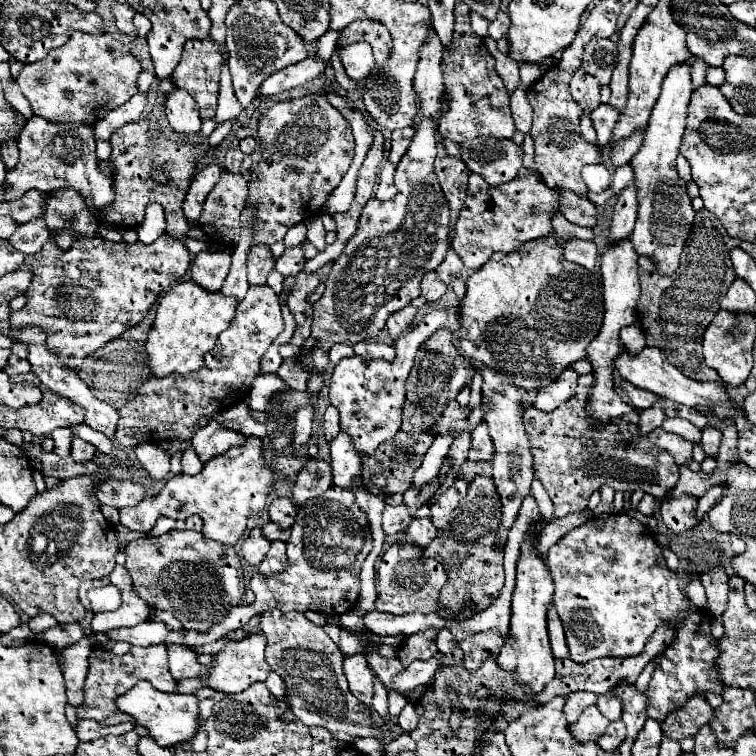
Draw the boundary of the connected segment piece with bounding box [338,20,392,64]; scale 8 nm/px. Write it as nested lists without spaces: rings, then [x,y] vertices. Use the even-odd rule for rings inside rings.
[[[356,20],[356,22],[348,24],[344,28],[342,36],[338,38],[338,46],[362,42],[362,40],[372,46],[378,64],[386,64],[390,60],[392,36],[382,22],[378,22],[378,20]]]

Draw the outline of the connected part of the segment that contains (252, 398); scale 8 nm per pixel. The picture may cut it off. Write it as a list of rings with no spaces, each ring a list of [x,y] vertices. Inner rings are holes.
[[[260,374],[256,382],[252,384],[252,390],[248,392],[248,406],[252,410],[268,410],[270,398],[278,392],[284,392],[286,384],[280,380],[278,374]]]

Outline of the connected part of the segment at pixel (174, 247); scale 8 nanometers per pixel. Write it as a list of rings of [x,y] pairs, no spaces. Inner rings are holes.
[[[60,188],[48,194],[44,220],[52,232],[76,230],[80,242],[76,242],[72,250],[56,250],[56,242],[50,238],[38,254],[28,256],[34,278],[24,294],[28,300],[26,306],[12,314],[12,330],[40,326],[46,332],[48,350],[64,362],[66,368],[78,372],[86,356],[142,322],[160,292],[182,280],[190,266],[190,252],[178,238],[168,234],[162,234],[149,245],[136,242],[128,246],[126,242],[116,244],[92,238],[98,230],[98,220],[72,188]],[[64,218],[72,218],[72,226],[68,226]]]

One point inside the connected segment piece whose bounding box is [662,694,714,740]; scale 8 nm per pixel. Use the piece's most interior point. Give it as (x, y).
(696, 712)

